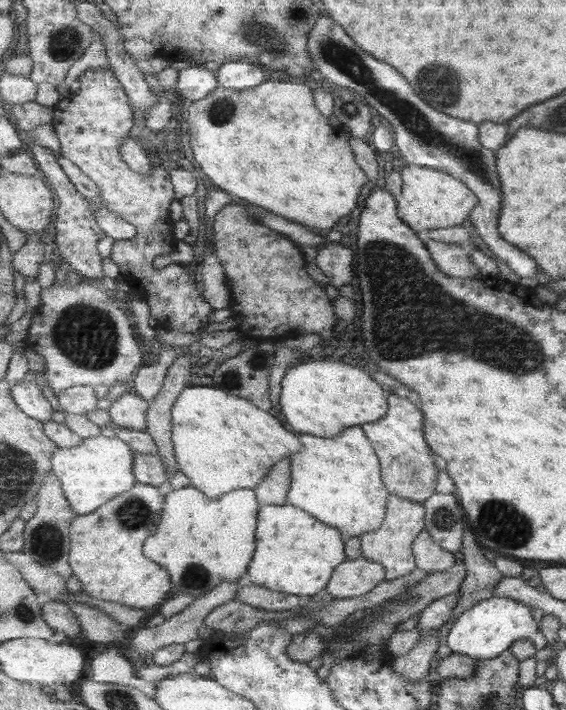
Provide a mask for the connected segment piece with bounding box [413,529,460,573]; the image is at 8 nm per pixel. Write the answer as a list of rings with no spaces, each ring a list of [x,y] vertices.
[[[427,529],[416,538],[413,550],[417,567],[427,573],[451,571],[460,560],[458,554],[445,551],[437,544]]]

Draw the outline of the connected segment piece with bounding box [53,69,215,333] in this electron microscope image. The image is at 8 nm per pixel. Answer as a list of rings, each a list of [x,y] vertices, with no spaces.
[[[91,69],[84,72],[80,78],[80,89],[77,94],[61,99],[54,110],[53,125],[56,128],[62,146],[62,155],[81,167],[97,184],[102,192],[104,203],[121,218],[134,224],[138,234],[131,240],[116,240],[111,250],[111,258],[118,265],[119,275],[125,280],[131,290],[145,298],[149,304],[150,316],[157,320],[157,325],[179,332],[197,333],[211,314],[215,312],[213,305],[204,297],[204,293],[197,290],[195,277],[189,274],[182,264],[172,262],[165,267],[157,265],[156,258],[165,256],[176,249],[178,241],[173,234],[174,220],[171,207],[176,200],[176,189],[172,183],[169,169],[161,165],[151,167],[149,174],[139,174],[127,164],[121,152],[121,145],[129,138],[131,128],[135,126],[133,120],[133,106],[120,80],[109,69]]]

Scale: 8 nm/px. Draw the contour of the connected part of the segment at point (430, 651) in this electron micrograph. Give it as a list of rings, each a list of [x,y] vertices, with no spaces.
[[[418,628],[421,637],[420,643],[415,648],[411,649],[411,652],[405,656],[394,657],[392,665],[399,674],[408,676],[412,682],[416,680],[422,680],[429,673],[431,668],[431,662],[433,662],[433,656],[435,652],[439,650],[439,644],[443,638],[440,638],[439,628],[432,628],[431,630],[425,630],[424,628]]]

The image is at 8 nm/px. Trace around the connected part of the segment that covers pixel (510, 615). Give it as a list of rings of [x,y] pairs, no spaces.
[[[493,596],[460,614],[444,642],[453,653],[472,656],[482,662],[496,658],[507,651],[512,643],[525,638],[534,644],[535,650],[549,644],[543,634],[537,632],[535,622],[531,620],[531,614],[523,604],[509,597]]]

